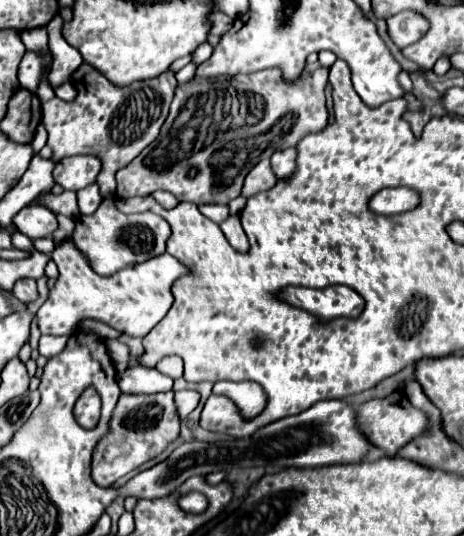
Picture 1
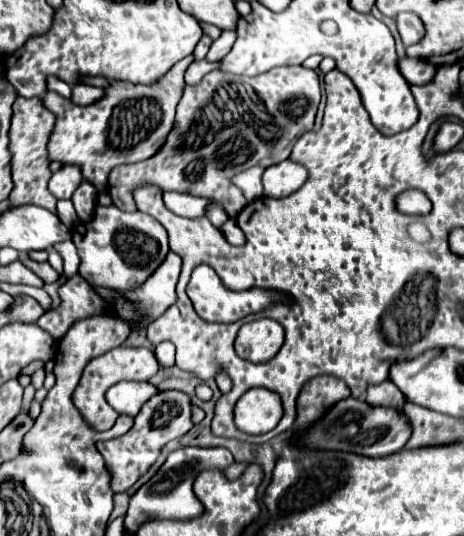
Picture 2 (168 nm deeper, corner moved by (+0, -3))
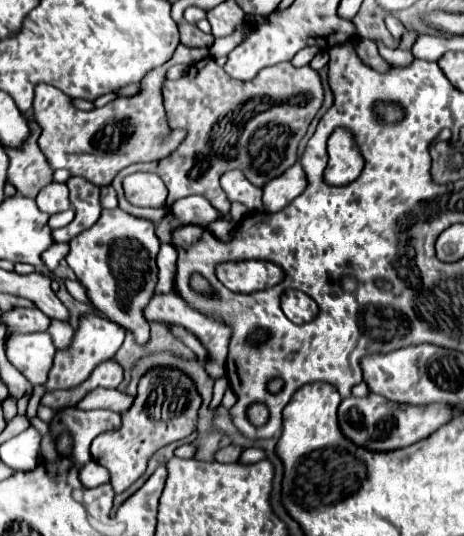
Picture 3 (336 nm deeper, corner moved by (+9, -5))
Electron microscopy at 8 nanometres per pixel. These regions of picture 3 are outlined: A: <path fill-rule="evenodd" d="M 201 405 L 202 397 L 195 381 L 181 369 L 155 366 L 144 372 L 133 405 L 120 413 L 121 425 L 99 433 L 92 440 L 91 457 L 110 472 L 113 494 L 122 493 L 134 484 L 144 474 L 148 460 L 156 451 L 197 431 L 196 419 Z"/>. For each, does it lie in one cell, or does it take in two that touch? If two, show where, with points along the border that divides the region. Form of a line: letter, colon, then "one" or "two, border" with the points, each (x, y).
A: one

